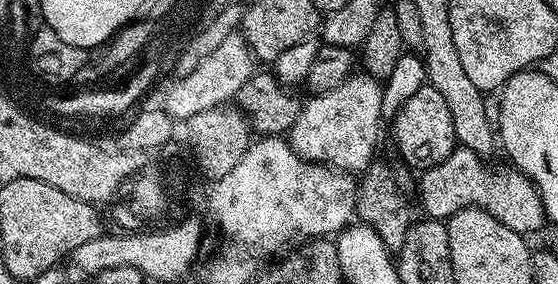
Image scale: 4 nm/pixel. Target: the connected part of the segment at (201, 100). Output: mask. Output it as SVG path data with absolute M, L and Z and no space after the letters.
M242 34L229 35L225 37L225 41L221 41L221 45L218 50L214 51L214 55L206 59L206 62L195 71L194 75L191 75L190 79L180 83L172 91L166 92L166 114L170 115L172 120L185 121L189 117L193 117L193 113L224 106L238 96L241 85L245 85L245 81L249 81L249 77L254 75L256 70L257 60L251 54L246 39Z

